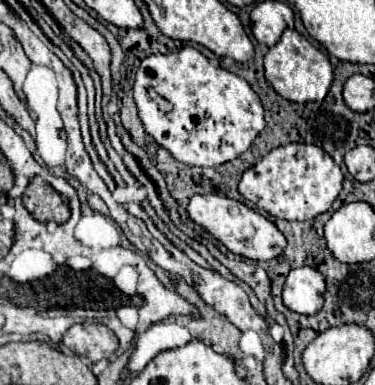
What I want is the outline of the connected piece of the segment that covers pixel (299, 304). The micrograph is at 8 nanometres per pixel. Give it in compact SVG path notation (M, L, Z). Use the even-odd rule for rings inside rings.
M298 267L286 277L282 301L294 313L316 315L324 305L324 291L326 283L320 271L312 267Z

